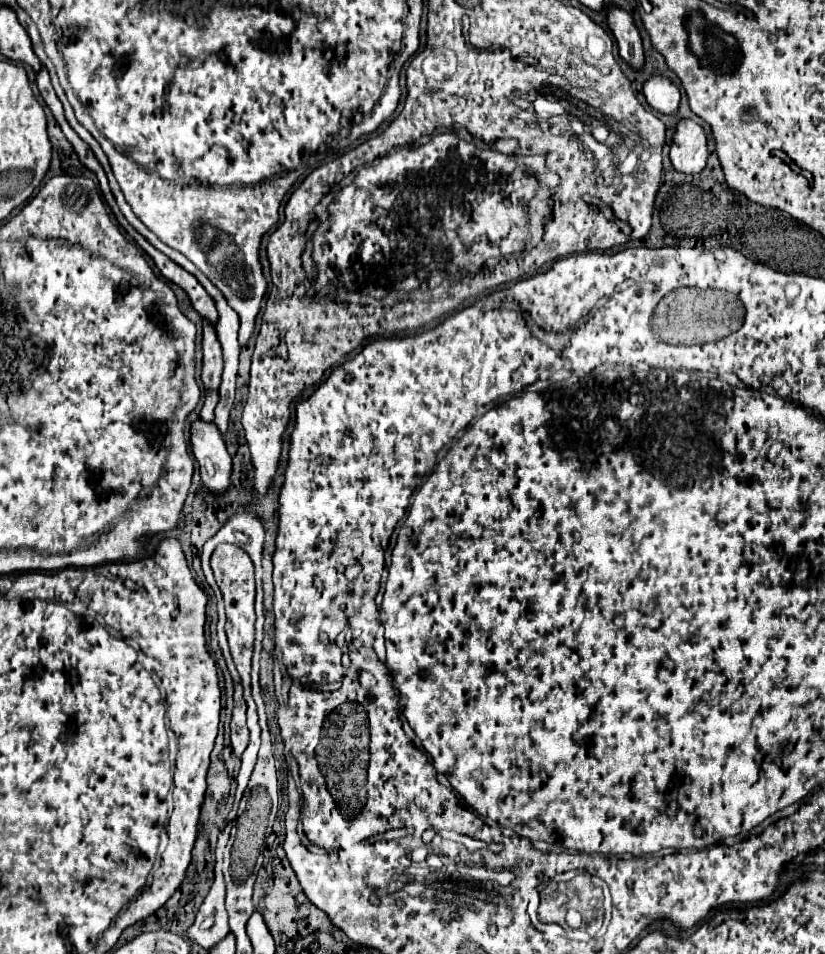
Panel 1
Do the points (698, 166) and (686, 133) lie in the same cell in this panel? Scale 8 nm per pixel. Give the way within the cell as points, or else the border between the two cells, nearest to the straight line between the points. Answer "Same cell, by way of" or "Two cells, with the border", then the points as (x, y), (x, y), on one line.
Same cell, by way of (691, 164)

